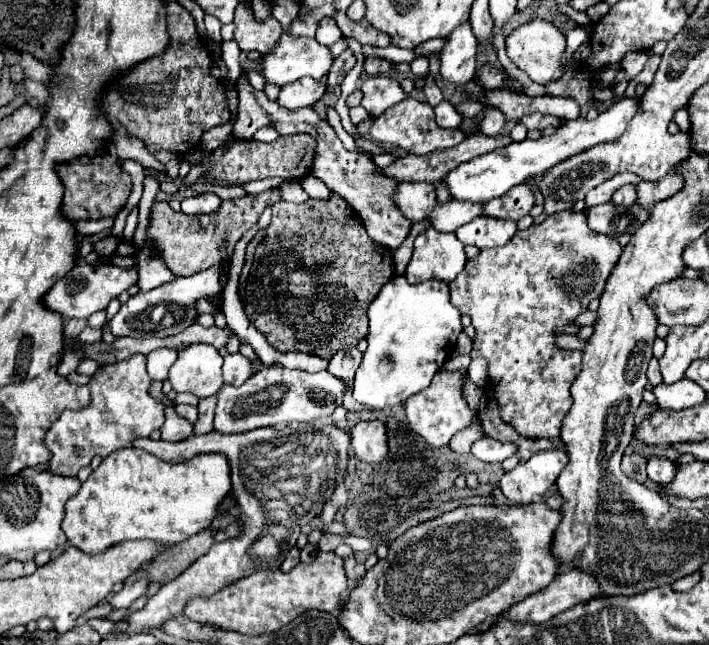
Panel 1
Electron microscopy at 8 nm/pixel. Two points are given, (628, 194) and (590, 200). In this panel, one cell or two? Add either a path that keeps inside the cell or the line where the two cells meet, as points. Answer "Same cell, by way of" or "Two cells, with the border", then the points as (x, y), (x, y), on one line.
Two cells, with the border (611, 201), (613, 194), (620, 187), (623, 187), (625, 184), (636, 185)

